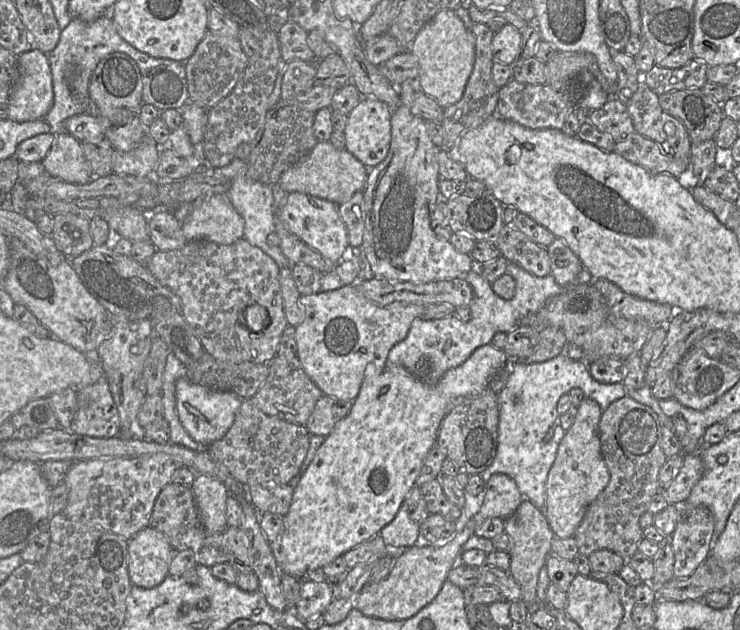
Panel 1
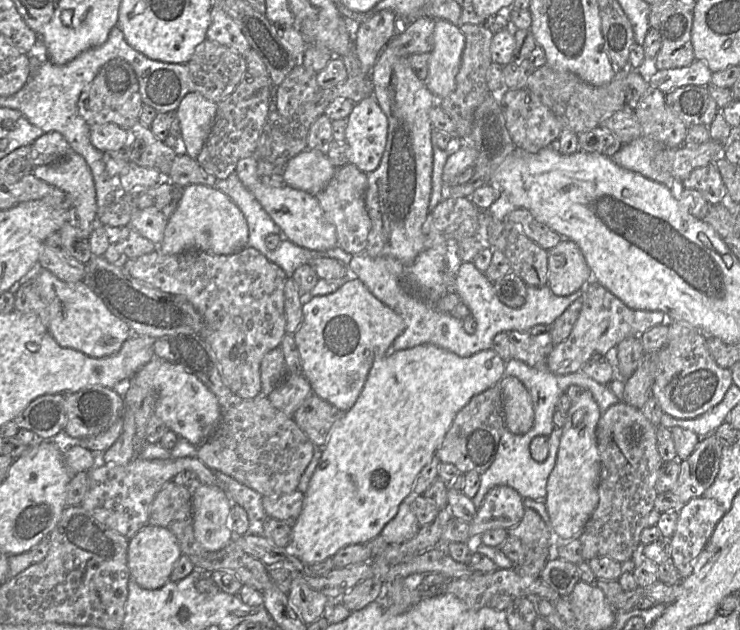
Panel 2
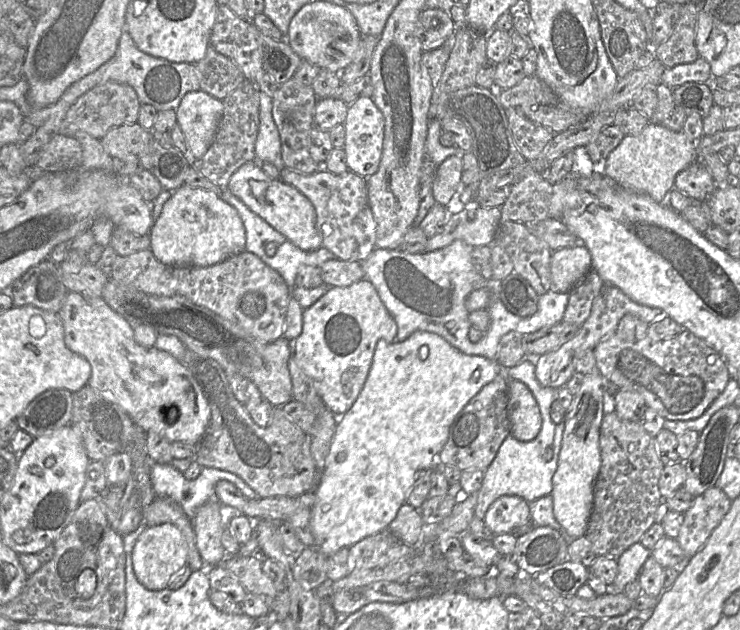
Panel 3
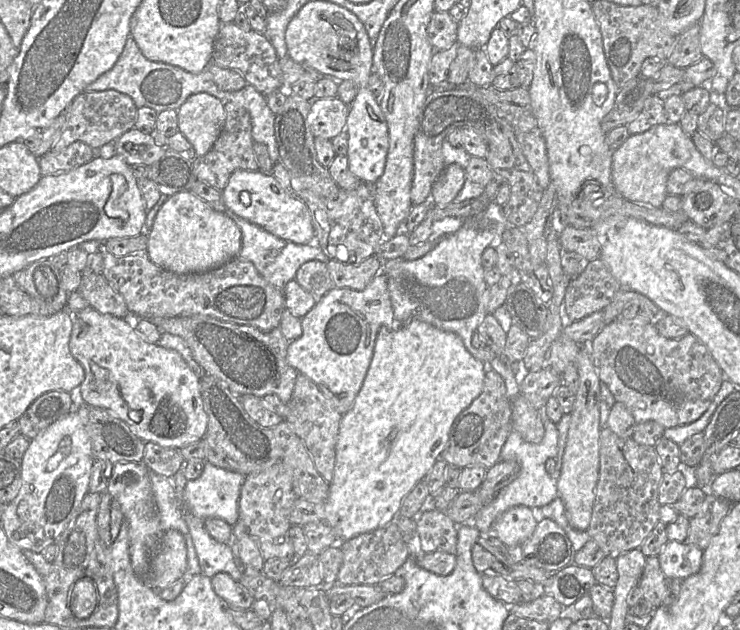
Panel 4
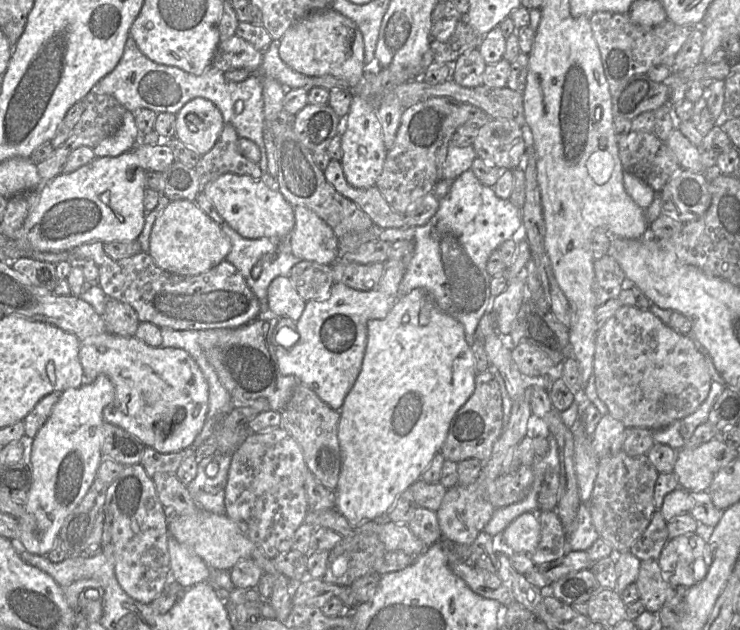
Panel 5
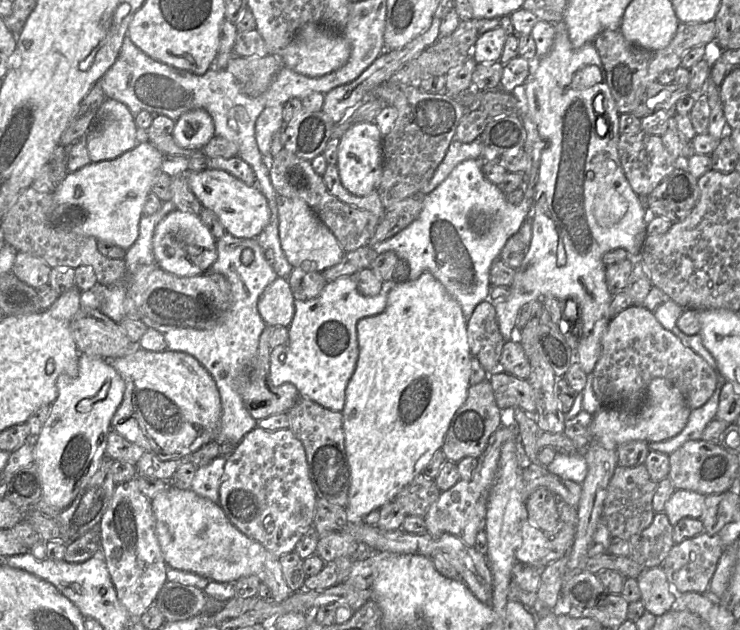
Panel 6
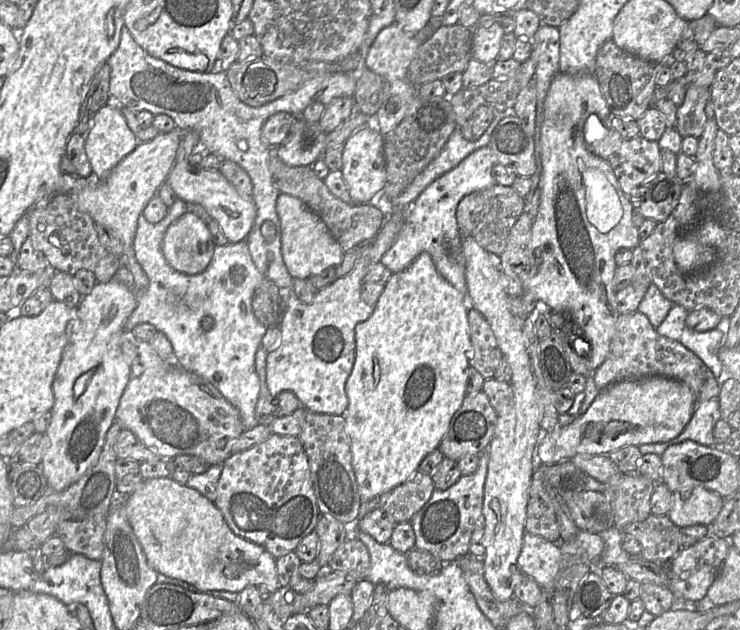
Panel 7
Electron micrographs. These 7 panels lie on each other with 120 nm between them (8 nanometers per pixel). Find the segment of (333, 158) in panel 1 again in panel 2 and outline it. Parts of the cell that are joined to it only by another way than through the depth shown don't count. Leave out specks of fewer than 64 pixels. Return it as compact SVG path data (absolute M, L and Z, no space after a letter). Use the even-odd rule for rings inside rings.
M306 149L287 162L282 177L287 186L316 196L327 186L335 171L327 154Z

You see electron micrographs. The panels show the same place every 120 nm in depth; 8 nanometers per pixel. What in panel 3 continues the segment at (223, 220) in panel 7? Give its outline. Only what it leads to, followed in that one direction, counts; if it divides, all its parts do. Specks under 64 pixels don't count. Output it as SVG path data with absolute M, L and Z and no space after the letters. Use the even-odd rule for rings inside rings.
M192 91L182 98L176 109L176 117L192 161L203 157L211 146L222 113L222 100L206 92ZM255 160L239 167L226 188L300 249L312 251L322 247L316 228L316 212L311 201L294 186L279 178L272 179L267 176Z

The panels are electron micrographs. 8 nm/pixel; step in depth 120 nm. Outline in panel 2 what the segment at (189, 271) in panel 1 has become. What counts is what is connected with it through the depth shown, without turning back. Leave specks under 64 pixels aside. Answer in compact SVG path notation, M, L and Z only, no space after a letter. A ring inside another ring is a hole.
M248 246L230 255L215 255L196 249L168 255L156 249L138 258L123 259L121 264L133 278L162 292L185 297L203 319L204 329L199 335L212 350L226 386L243 399L252 399L260 394L261 361L266 353L280 346L286 334L284 287L287 276L278 265Z

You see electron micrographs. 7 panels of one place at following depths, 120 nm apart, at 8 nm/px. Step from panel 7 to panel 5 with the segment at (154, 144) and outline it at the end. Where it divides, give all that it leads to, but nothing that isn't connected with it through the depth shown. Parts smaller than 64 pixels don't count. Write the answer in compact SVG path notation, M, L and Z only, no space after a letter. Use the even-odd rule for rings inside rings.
M131 150L117 157L95 157L71 173L42 183L24 221L24 238L40 252L63 252L88 242L136 241L144 226L145 170Z

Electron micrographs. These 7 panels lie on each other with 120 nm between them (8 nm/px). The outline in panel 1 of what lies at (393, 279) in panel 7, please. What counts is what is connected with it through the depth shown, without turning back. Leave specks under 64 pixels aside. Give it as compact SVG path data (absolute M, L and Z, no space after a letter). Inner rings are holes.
M490 343L478 347L465 362L448 370L434 385L429 385L418 380L401 366L386 367L377 376L365 377L350 411L335 425L331 433L325 437L324 442L317 449L314 458L301 477L298 485L294 488L290 508L288 513L283 517L283 530L278 539L271 543L279 571L282 574L290 575L301 581L306 573L324 567L350 549L379 534L381 529L395 518L402 503L415 486L416 479L420 474L428 453L437 443L438 432L444 418L465 398L479 395L486 389L490 389L488 385L491 377L500 369L508 365L508 360L509 359L503 349L497 349Z

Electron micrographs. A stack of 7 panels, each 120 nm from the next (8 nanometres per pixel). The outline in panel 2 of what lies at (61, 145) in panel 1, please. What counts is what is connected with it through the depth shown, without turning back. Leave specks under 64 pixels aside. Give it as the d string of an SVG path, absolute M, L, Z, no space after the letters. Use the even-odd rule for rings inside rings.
M71 149L57 162L34 166L31 173L72 196L75 225L91 234L98 224L96 190L85 159Z

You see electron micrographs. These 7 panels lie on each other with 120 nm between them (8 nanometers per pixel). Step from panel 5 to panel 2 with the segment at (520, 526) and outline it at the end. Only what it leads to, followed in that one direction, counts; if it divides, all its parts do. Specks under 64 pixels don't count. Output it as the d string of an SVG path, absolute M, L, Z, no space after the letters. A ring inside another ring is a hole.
M506 485L495 486L469 524L469 536L479 539L488 530L515 527L522 520L524 511L523 498L515 489Z

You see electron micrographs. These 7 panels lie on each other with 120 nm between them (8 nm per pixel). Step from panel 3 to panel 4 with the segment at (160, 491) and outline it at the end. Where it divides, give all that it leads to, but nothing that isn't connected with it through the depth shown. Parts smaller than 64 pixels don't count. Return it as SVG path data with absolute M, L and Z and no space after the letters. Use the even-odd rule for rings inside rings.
M205 462L202 474L194 480L188 480L183 489L183 498L187 508L203 521L207 518L219 518L233 526L239 520L238 502L244 475L217 467Z

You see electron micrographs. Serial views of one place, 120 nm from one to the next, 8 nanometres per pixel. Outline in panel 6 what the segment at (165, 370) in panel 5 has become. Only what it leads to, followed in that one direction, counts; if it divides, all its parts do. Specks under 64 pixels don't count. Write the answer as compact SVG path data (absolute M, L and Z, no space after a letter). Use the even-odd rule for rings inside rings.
M141 347L119 358L104 358L121 375L125 391L111 428L162 460L185 458L216 440L222 404L216 382L192 355L164 350L152 352Z

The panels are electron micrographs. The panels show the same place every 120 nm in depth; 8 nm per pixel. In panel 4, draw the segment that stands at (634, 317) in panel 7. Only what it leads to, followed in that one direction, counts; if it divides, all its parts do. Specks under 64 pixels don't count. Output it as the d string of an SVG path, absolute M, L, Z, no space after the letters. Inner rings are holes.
M619 317L602 329L589 343L588 350L600 381L608 386L616 401L625 404L637 424L650 420L664 428L690 424L707 410L724 381L724 373L707 347L694 335L687 333L679 339L666 338L658 332L654 321L637 324Z

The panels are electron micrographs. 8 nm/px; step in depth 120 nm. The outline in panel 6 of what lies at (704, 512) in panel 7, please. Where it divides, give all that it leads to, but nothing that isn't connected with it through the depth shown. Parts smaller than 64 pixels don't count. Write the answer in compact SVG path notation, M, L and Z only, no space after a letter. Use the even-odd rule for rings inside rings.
M676 489L666 501L664 513L674 526L680 519L691 517L699 519L705 509L705 496L690 490Z

